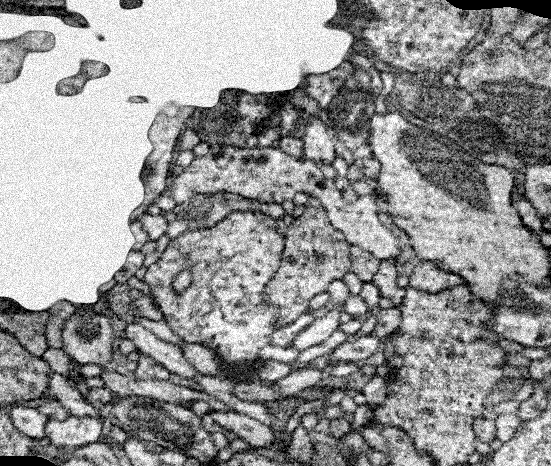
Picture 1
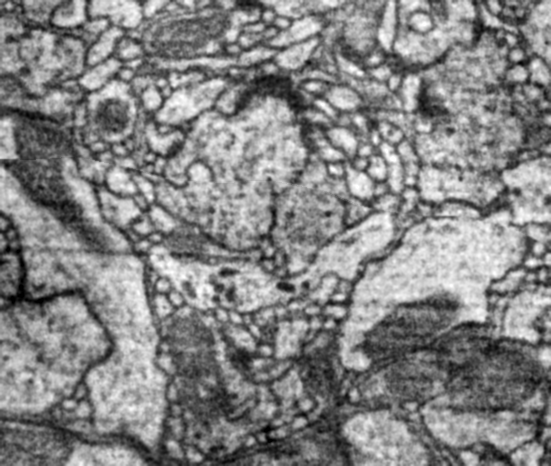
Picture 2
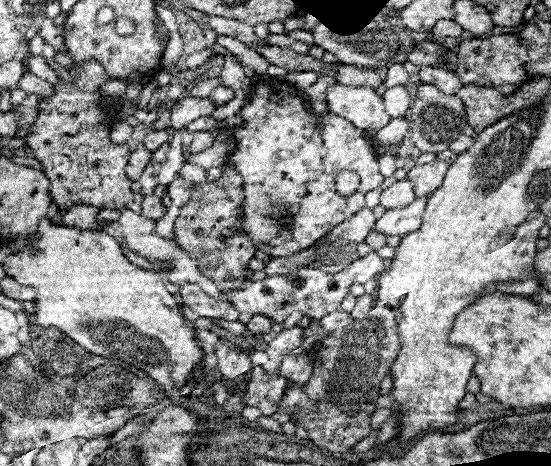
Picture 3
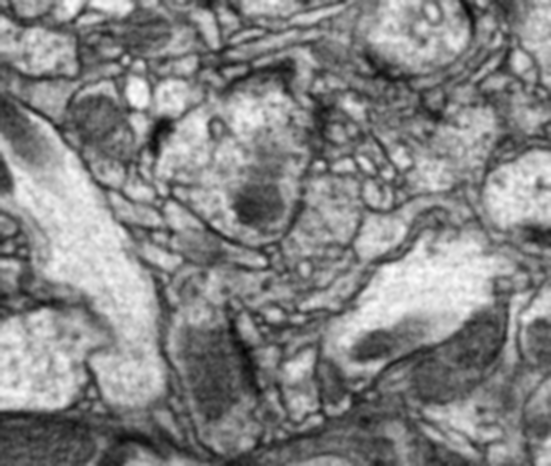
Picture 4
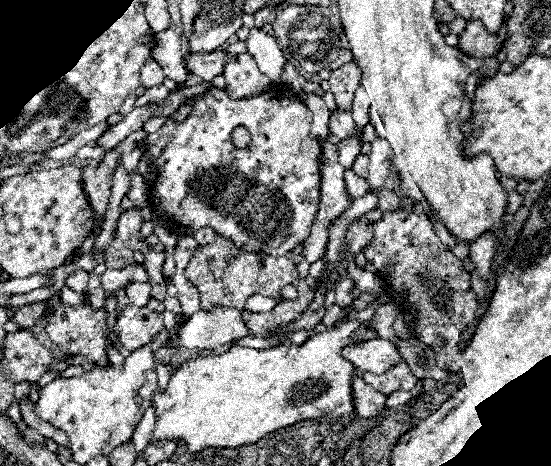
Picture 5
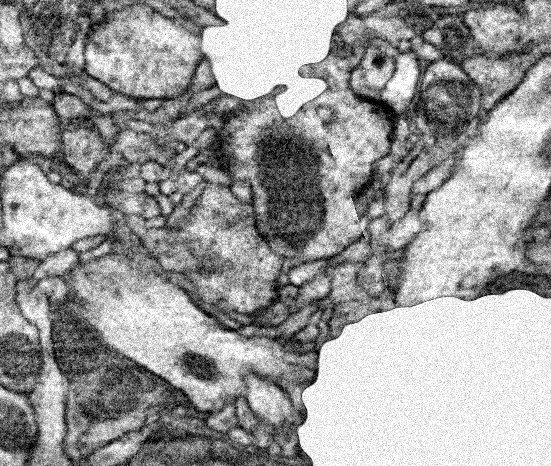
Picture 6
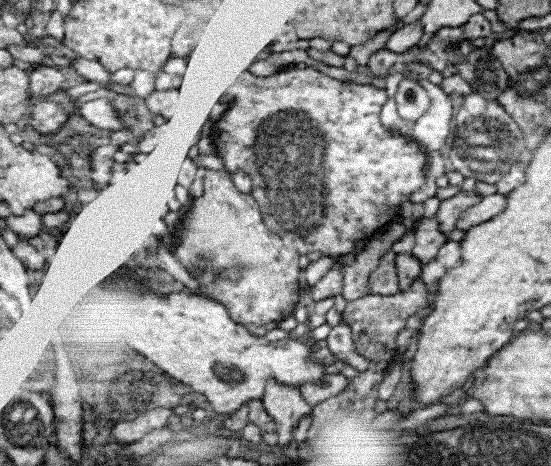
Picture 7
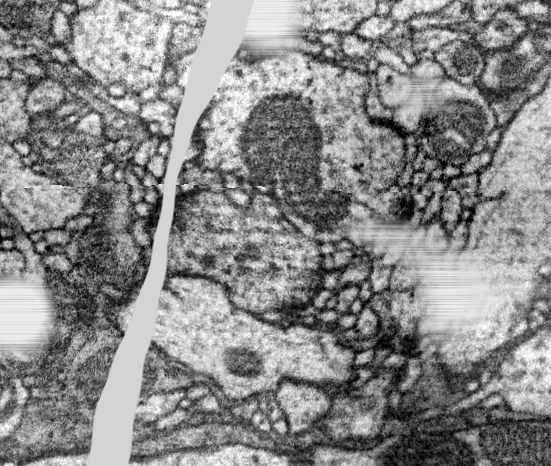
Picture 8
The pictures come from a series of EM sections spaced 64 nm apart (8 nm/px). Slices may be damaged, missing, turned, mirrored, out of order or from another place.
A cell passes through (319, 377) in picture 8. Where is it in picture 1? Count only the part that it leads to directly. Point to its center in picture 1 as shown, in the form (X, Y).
(455, 209)

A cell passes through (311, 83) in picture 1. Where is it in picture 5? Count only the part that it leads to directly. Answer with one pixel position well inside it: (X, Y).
(400, 378)

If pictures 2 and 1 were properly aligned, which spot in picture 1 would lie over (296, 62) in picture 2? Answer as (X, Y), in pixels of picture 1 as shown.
(262, 406)

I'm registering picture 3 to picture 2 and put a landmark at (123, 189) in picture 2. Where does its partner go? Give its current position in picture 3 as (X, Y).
(399, 199)

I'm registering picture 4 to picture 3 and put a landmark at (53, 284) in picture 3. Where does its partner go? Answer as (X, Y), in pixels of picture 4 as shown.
(481, 276)

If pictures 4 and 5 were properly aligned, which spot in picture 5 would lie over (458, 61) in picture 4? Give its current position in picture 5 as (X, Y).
(31, 272)

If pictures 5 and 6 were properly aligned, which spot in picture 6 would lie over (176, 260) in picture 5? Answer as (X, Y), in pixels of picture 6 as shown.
(203, 179)

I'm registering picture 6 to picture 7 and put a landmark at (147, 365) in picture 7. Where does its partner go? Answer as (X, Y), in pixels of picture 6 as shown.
(125, 362)

